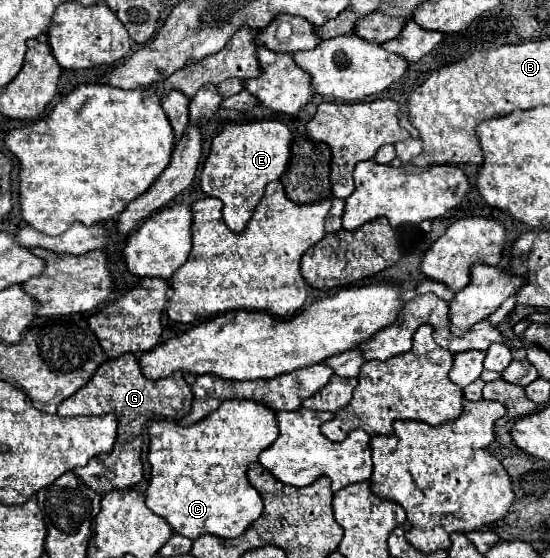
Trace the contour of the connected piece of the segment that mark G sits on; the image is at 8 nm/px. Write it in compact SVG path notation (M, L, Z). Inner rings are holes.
M122 354L120 358L106 360L100 370L90 378L88 386L84 390L78 390L72 394L72 398L66 398L58 406L60 416L88 416L88 414L116 414L118 418L118 438L114 444L114 450L110 454L100 454L90 458L86 466L80 466L74 470L74 474L92 490L98 494L106 494L114 488L124 490L134 484L138 484L144 476L142 470L142 430L144 426L154 418L170 418L176 420L184 414L184 410L192 404L192 390L184 380L182 372L176 372L174 376L150 380L144 378L140 362L134 354Z

